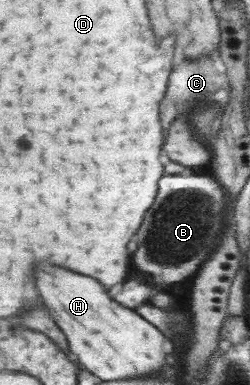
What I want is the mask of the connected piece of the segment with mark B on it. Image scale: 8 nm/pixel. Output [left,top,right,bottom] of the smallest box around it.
[134,173,226,291]

